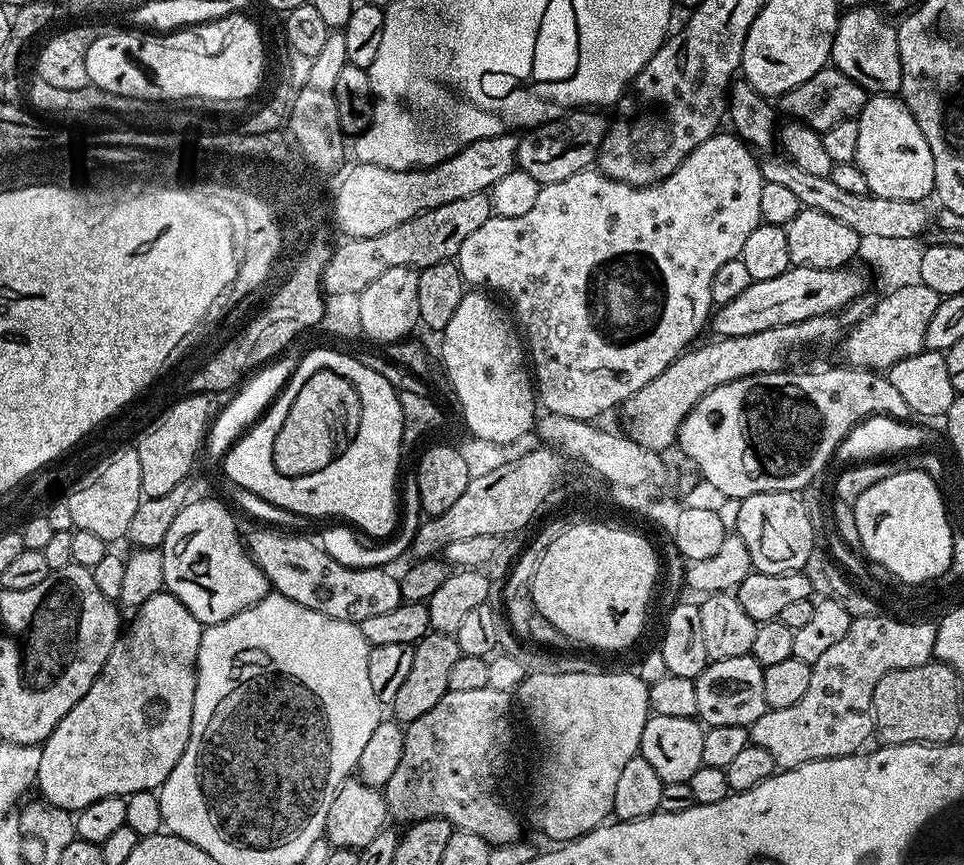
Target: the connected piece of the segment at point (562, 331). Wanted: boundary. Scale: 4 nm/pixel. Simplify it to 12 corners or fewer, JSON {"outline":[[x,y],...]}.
{"outline":[[717,131],[599,170],[454,257],[500,291],[543,411],[595,421],[688,351],[760,223]]}

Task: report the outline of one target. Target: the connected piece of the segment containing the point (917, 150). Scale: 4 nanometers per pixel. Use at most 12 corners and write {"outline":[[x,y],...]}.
{"outline":[[903,99],[858,117],[854,163],[871,195],[933,195],[934,154]]}

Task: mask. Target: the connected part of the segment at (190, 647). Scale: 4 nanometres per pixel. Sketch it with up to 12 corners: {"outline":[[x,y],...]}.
{"outline":[[167,590],[44,743],[79,810],[158,790],[190,742],[202,626]]}

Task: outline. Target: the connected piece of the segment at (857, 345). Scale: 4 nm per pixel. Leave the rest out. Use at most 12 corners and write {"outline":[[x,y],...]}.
{"outline":[[888,290],[847,329],[845,361],[887,370],[925,351],[942,297]]}

